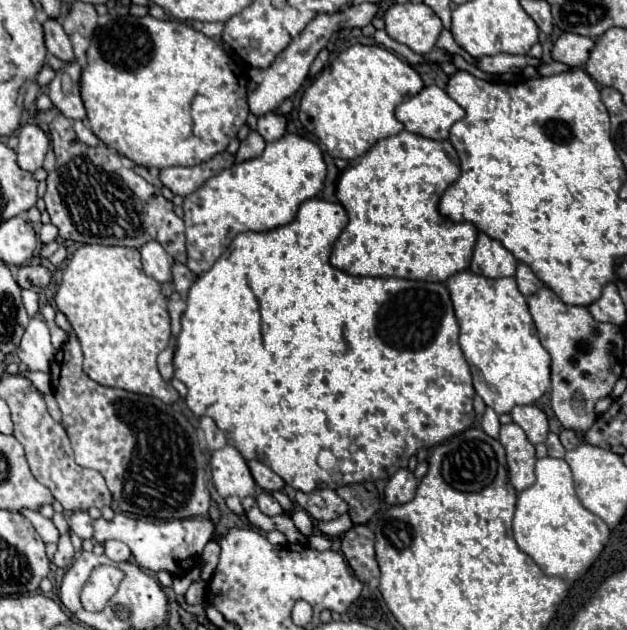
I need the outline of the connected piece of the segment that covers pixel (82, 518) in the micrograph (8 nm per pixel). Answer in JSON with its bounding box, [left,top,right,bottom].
[69,510,93,538]

